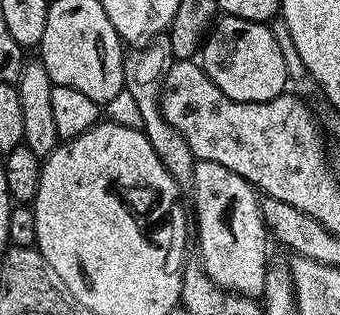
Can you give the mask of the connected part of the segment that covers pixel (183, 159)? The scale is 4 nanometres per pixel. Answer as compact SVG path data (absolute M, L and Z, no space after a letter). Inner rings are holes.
M161 35L142 44L140 48L133 51L133 54L125 57L124 92L130 93L139 106L139 115L143 115L141 129L147 135L147 143L151 143L151 147L155 147L155 155L159 155L159 163L163 163L163 167L167 167L171 179L175 179L175 183L181 190L189 191L192 190L195 183L197 156L187 145L187 139L183 139L183 135L179 135L179 131L175 131L175 127L171 127L171 123L167 123L161 110L163 83L167 79L167 71L171 71L174 60L168 36Z

